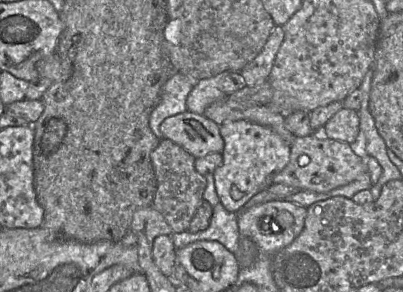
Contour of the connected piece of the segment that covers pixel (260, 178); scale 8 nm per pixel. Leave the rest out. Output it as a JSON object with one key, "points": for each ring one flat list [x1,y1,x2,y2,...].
{"points":[[244,120,223,123,219,126,219,130,224,141,224,149,221,153,223,162,212,175,220,203,227,211,238,213,254,195,267,190,274,183,274,177,289,162,290,146,272,129]]}

